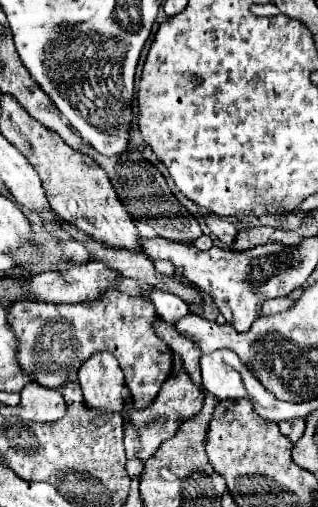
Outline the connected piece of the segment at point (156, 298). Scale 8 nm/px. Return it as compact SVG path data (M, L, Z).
M152 290L152 292L144 294L144 298L146 298L146 300L150 300L152 304L156 304L158 316L160 316L164 322L172 324L172 326L174 326L174 322L176 322L178 318L184 318L184 316L190 312L188 304L186 304L182 298L178 298L178 296L170 294L170 292Z

